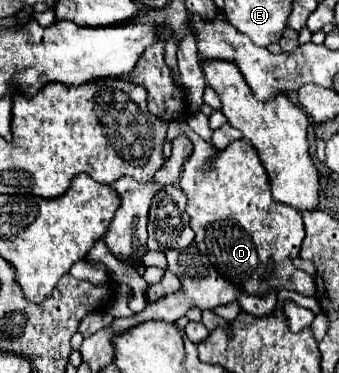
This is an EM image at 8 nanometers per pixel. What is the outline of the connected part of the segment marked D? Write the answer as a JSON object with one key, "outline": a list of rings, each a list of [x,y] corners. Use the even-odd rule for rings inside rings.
{"outline":[[[171,121],[168,125],[167,136],[165,137],[165,161],[171,155],[171,145],[180,135],[185,135],[193,143],[193,153],[181,171],[181,189],[187,195],[187,215],[191,217],[189,225],[195,231],[195,245],[205,255],[213,267],[233,285],[243,289],[247,295],[267,295],[271,289],[289,289],[299,295],[315,295],[315,281],[311,275],[299,271],[293,267],[293,259],[299,255],[301,241],[305,237],[305,227],[303,227],[303,217],[301,213],[291,207],[283,205],[273,199],[269,179],[265,173],[265,167],[261,165],[261,159],[257,157],[255,147],[247,141],[233,141],[225,151],[219,153],[215,163],[207,165],[207,157],[213,153],[213,147],[195,132],[189,129],[187,122]]]}

